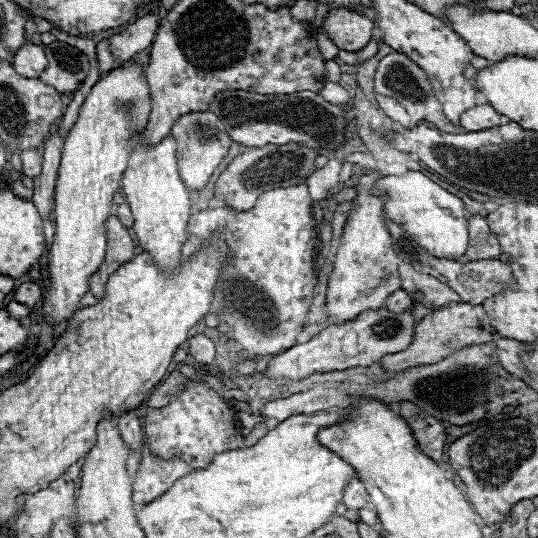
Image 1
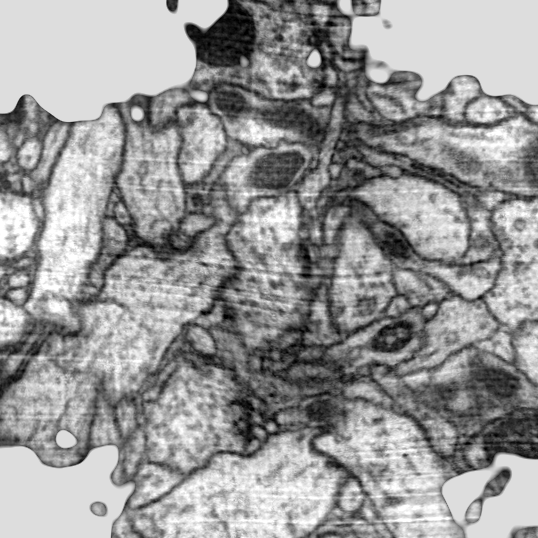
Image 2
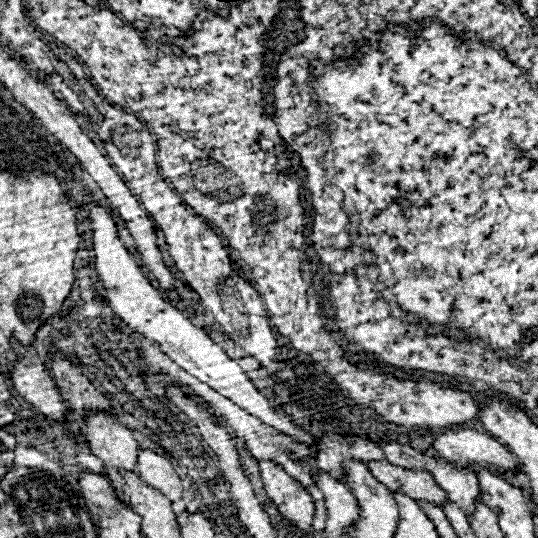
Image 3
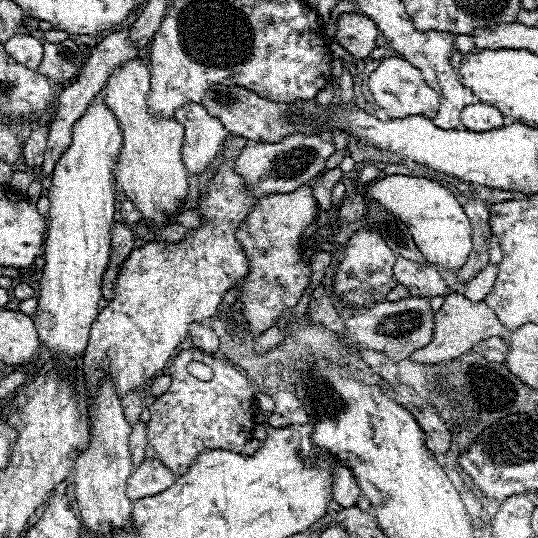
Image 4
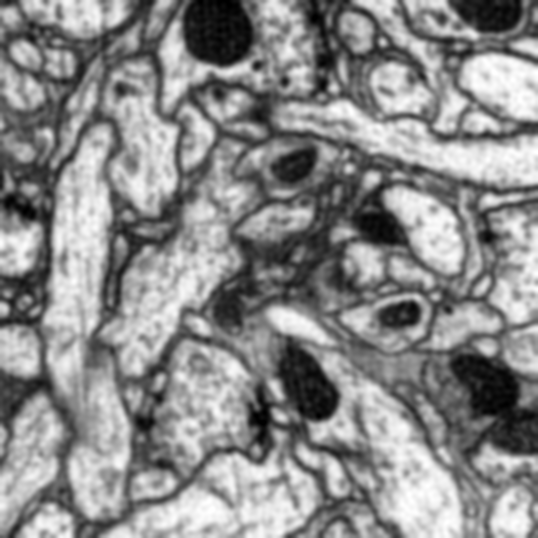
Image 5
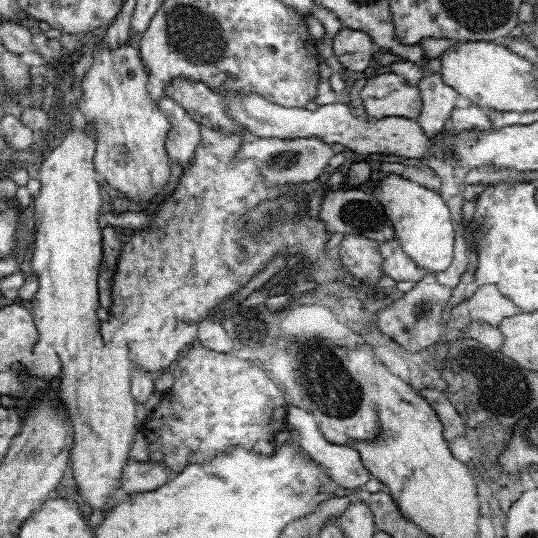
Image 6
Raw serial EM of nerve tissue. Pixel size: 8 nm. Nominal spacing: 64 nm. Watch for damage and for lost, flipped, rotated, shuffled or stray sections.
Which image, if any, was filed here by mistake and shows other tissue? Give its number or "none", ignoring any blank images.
3

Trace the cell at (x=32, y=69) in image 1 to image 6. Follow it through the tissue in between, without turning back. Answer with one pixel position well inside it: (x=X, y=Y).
(x=16, y=38)

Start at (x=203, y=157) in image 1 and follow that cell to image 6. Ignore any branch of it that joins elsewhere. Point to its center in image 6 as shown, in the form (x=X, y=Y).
(x=181, y=143)

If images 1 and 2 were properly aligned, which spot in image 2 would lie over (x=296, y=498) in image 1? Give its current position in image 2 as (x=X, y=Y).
(x=295, y=502)

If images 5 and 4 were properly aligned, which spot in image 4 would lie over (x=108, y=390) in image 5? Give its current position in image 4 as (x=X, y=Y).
(x=109, y=388)

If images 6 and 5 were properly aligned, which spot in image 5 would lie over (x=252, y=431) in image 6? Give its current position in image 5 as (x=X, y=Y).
(x=244, y=435)

